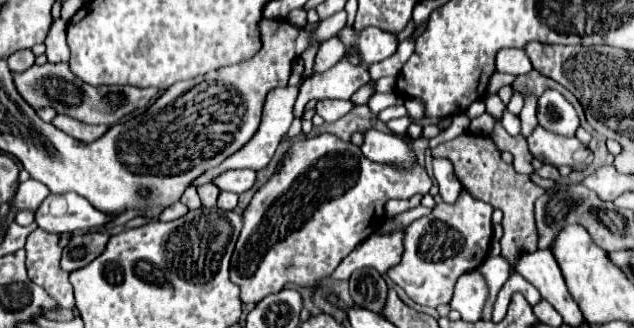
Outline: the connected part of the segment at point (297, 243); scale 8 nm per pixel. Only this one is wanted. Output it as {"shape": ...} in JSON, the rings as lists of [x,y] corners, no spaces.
{"shape":[[[334,134],[292,140],[280,170],[256,190],[242,214],[244,226],[230,262],[230,280],[240,286],[240,300],[256,304],[264,296],[282,290],[286,284],[314,288],[322,278],[334,272],[354,246],[380,228],[384,220],[384,204],[390,198],[412,198],[414,194],[428,194],[430,188],[432,180],[424,166],[418,164],[418,168],[406,170],[394,168],[394,164],[374,164],[362,156],[356,144],[344,142]]]}

